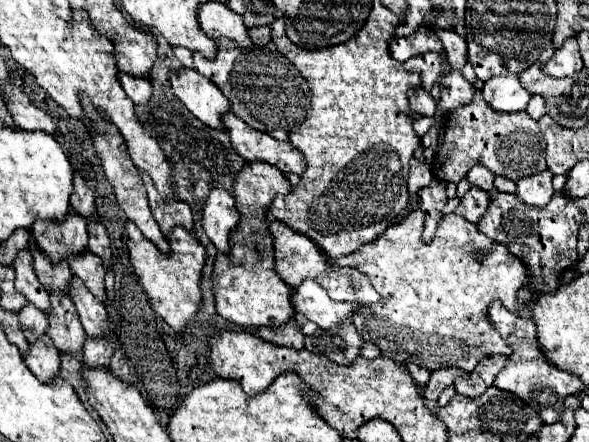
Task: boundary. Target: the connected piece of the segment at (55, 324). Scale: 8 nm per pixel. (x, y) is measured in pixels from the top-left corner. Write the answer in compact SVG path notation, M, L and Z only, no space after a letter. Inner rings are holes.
M52 292L50 302L52 312L48 316L50 320L48 336L52 338L54 346L70 356L82 354L82 348L86 344L86 332L82 332L82 324L78 320L74 302L62 292Z

